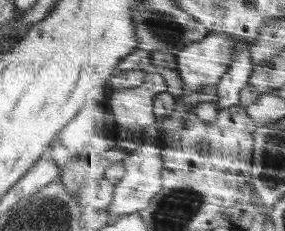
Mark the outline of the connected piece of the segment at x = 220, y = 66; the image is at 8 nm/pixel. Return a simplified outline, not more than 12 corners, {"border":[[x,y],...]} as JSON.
{"border":[[210,33],[178,53],[186,92],[219,85],[239,38]]}

